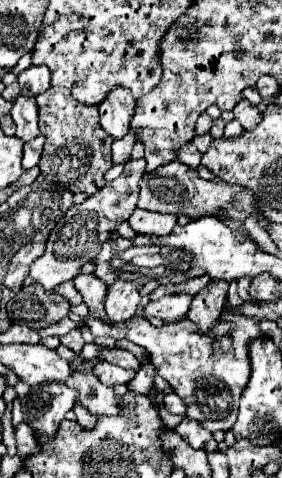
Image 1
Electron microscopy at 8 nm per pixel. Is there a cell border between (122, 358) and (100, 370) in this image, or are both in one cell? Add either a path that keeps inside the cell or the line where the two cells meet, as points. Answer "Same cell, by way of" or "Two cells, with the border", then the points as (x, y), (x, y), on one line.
Two cells, with the border (96, 361), (108, 362), (109, 364), (116, 364), (121, 368), (133, 369), (136, 371)

